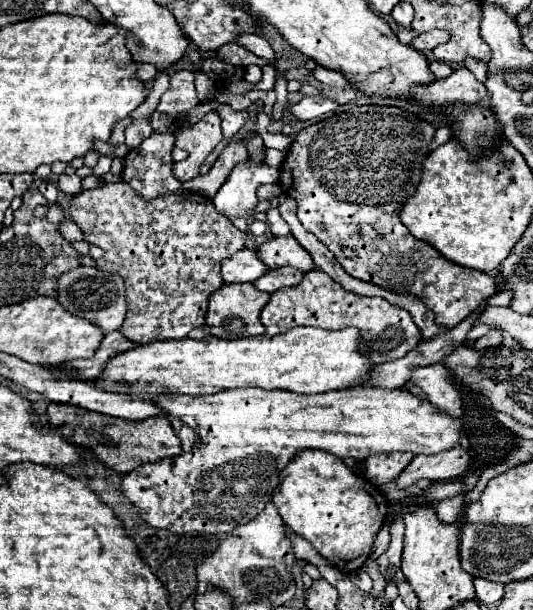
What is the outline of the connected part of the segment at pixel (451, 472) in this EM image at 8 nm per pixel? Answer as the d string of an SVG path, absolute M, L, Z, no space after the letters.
M461 444L453 446L453 450L443 450L441 454L433 456L415 456L411 464L401 472L401 476L395 480L401 488L407 488L415 484L419 478L427 478L431 482L443 482L443 480L455 480L461 478L471 464L471 456Z

